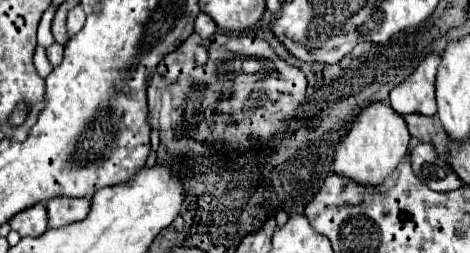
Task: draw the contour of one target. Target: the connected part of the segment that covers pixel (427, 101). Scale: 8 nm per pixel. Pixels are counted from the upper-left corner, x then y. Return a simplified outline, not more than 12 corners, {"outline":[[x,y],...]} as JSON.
{"outline":[[441,56],[427,58],[391,90],[399,114],[437,112],[435,74]]}

